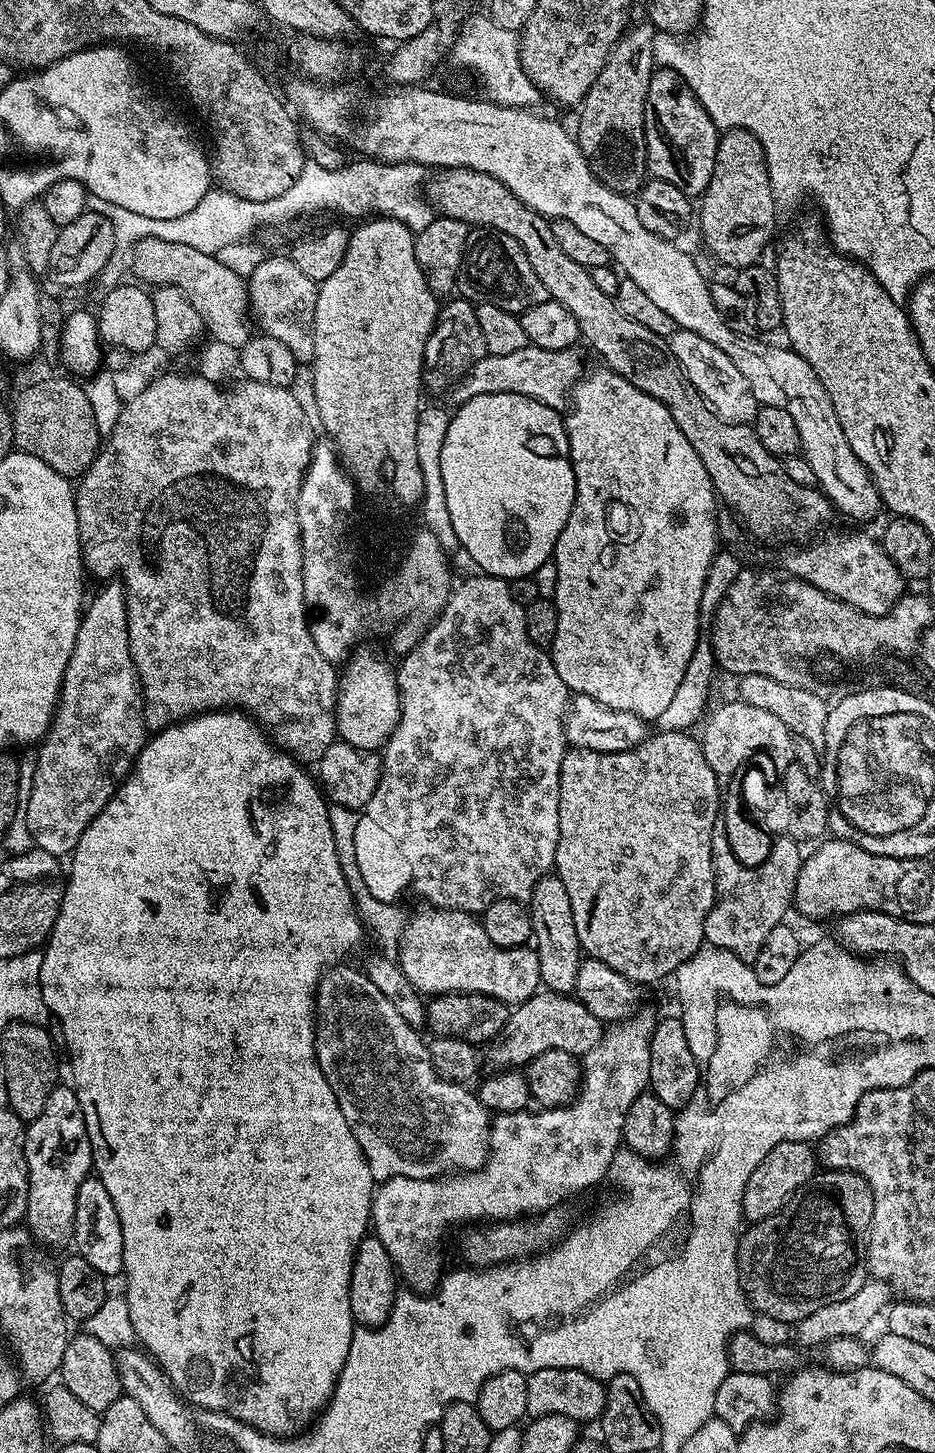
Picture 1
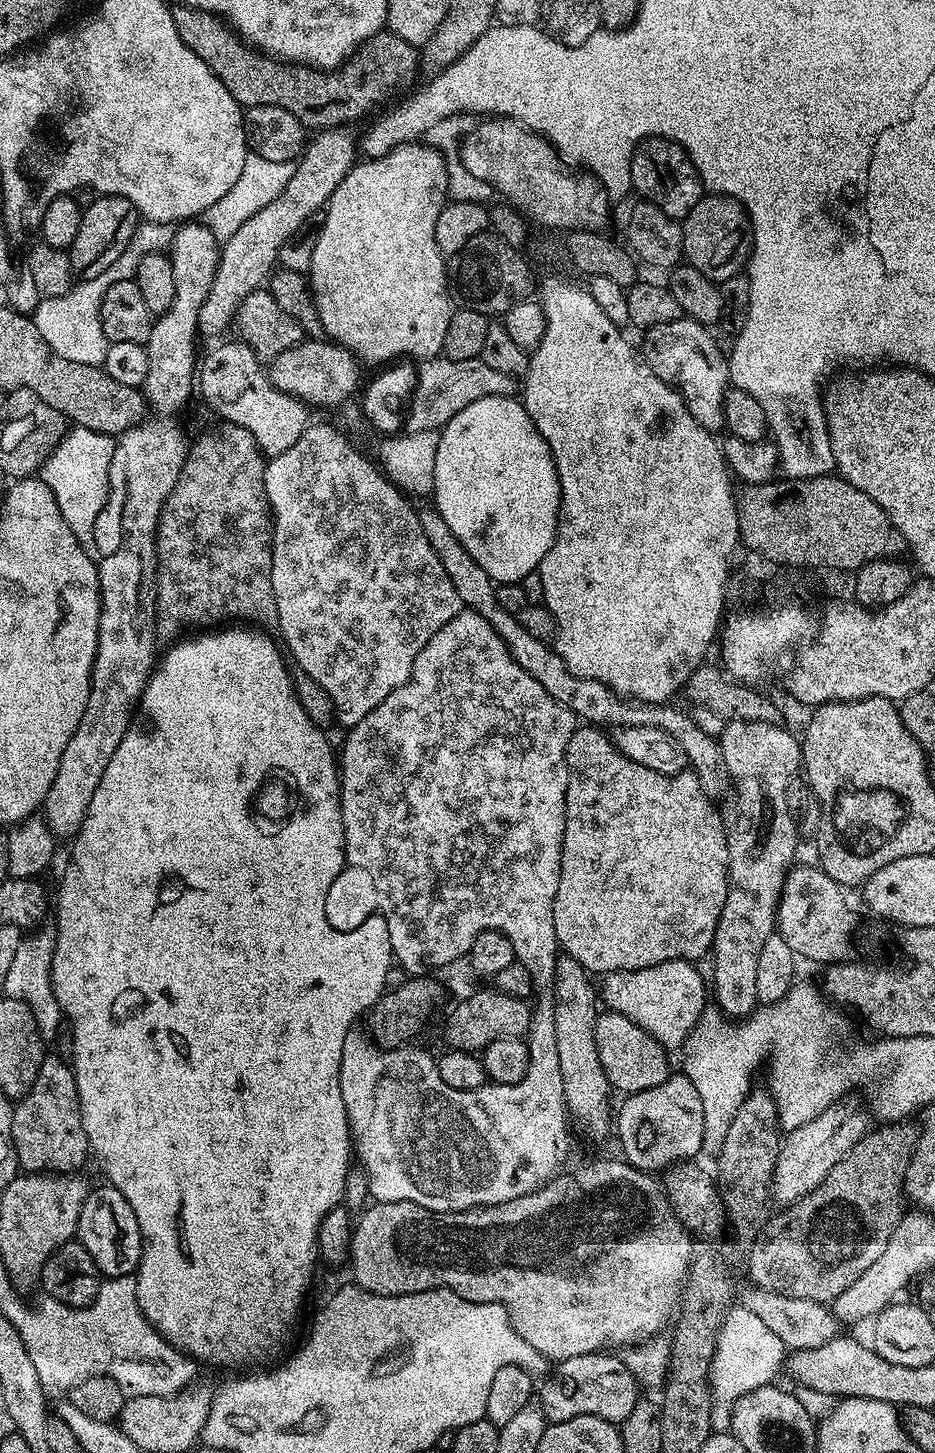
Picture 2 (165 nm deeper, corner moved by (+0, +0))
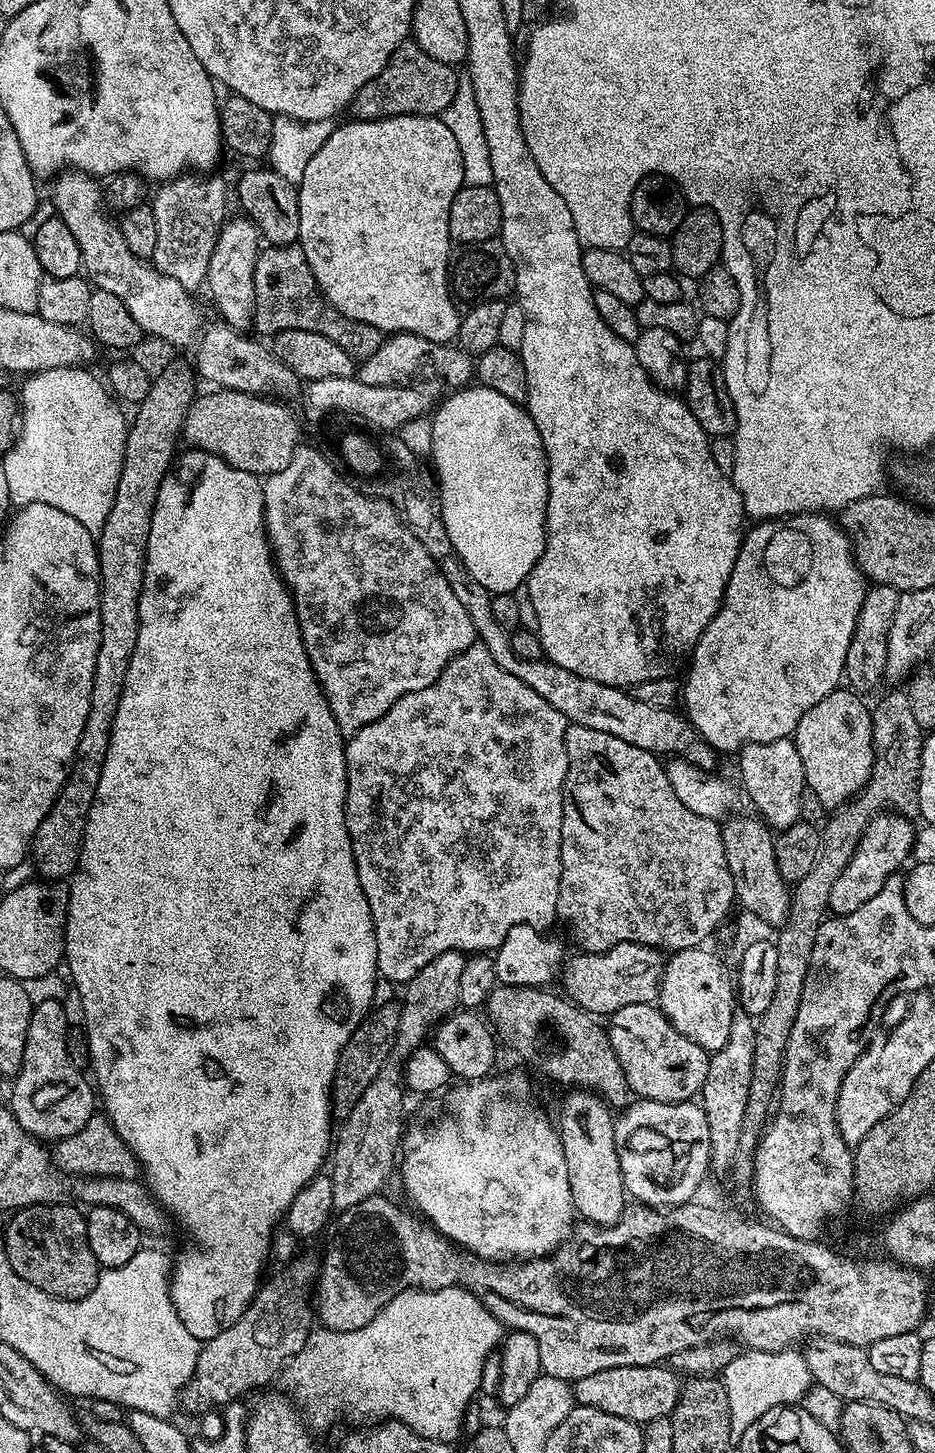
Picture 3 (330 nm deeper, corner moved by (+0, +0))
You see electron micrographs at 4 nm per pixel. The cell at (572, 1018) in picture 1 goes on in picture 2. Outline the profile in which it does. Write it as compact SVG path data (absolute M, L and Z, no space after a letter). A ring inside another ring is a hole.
M604 1010L597 1015L596 1045L602 1062L602 1070L606 1070L608 1075L609 1085L613 1089L621 1088L621 1093L631 1094L650 1090L669 1078L669 1053L664 1045L659 1044L646 1030L642 1030L642 1026L638 1026L622 1014Z

